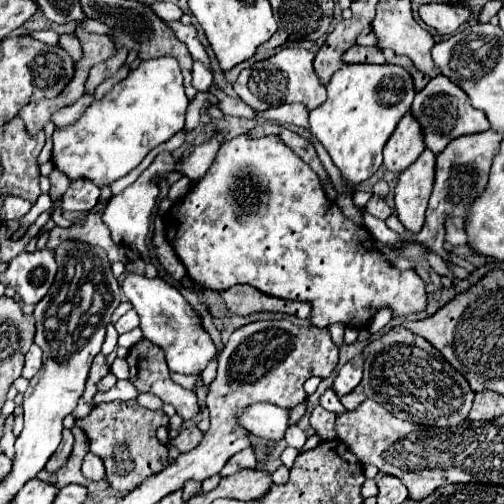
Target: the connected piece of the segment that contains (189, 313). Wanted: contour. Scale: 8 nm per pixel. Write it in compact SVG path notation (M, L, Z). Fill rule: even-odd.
M127 275L123 281L123 293L133 303L133 309L141 317L141 331L147 341L165 351L165 359L171 371L185 375L199 375L209 361L217 357L217 345L205 331L201 317L191 309L183 295L163 279L147 279L143 275Z

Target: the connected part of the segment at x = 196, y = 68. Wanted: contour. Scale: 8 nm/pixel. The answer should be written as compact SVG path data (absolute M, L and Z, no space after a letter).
M195 61L195 63L193 63L193 87L195 87L197 91L201 91L201 93L209 93L211 81L213 81L211 71L209 71L203 63Z

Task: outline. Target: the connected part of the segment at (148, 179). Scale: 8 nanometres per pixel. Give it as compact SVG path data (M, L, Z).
M163 151L163 153L159 153L157 157L155 157L155 161L139 175L139 179L133 183L133 185L129 185L125 191L121 191L119 195L113 195L111 197L111 201L109 201L109 205L107 205L107 209L105 209L105 213L103 213L103 223L109 227L109 231L111 231L111 239L117 243L117 245L135 245L139 251L141 251L141 255L143 255L143 259L145 259L145 263L147 263L147 277L155 277L157 275L157 269L155 269L155 265L151 263L151 257L149 257L149 253L147 253L147 243L145 243L145 237L149 235L149 217L151 217L151 213L153 213L153 209L155 209L155 205L157 205L157 195L159 195L159 187L157 187L157 181L155 181L155 175L159 175L159 173L167 173L169 169L171 169L171 165L173 165L173 157L171 157L171 153L167 153L167 151Z

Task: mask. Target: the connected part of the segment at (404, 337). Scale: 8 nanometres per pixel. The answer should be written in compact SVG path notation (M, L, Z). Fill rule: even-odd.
M395 327L381 339L365 345L363 355L363 381L349 395L341 397L349 411L357 409L365 399L375 399L395 417L423 427L455 427L467 419L475 393L467 379L457 373L427 339L403 333L403 327Z

